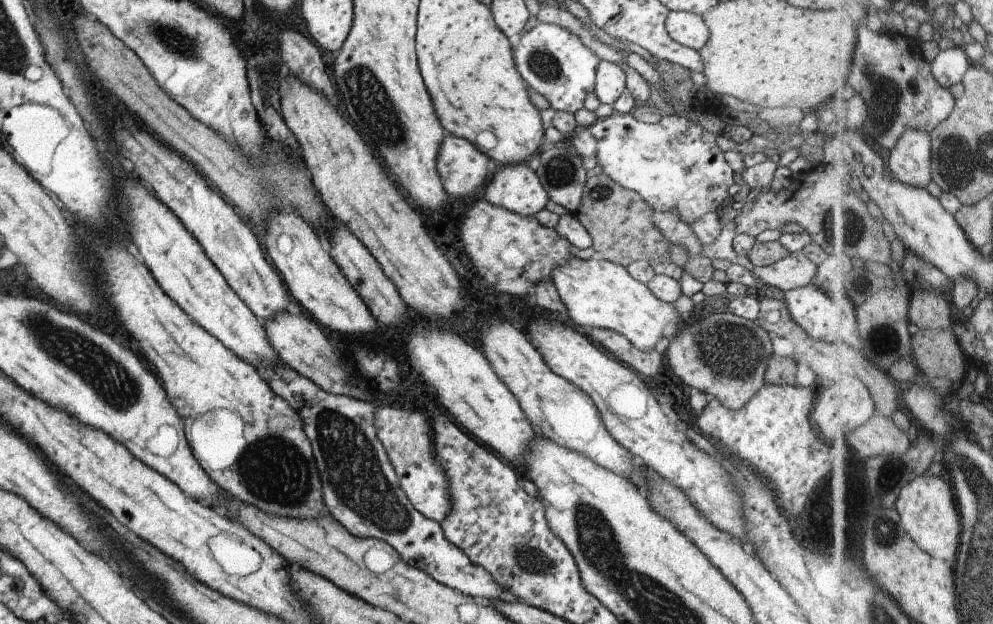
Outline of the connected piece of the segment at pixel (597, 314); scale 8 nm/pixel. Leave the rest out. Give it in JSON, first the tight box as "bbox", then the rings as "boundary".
{"bbox":[551,256,682,351],"boundary":[[[597,256],[589,260],[578,257],[566,259],[551,272],[551,282],[567,310],[567,315],[578,326],[612,329],[630,339],[634,347],[641,351],[654,349],[663,337],[664,328],[675,322],[682,325],[681,315],[668,303],[662,302],[639,280],[632,278],[625,265],[604,260]]]}

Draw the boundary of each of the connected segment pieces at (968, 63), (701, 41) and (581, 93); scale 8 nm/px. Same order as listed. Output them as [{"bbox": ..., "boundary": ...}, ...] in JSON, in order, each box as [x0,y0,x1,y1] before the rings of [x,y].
[{"bbox":[933,46,974,88],"boundary":[[[956,46],[941,51],[933,63],[934,76],[946,87],[952,88],[966,78],[974,66],[967,49]]]},{"bbox":[665,11,709,51],"boundary":[[[669,11],[665,27],[678,44],[695,51],[699,51],[709,39],[709,28],[702,16],[690,11]]]},{"bbox":[513,22,601,114],"boundary":[[[539,22],[524,36],[520,36],[513,57],[515,67],[526,85],[542,94],[556,111],[575,114],[583,107],[586,96],[595,92],[596,69],[601,60],[579,36],[564,27]]]}]

